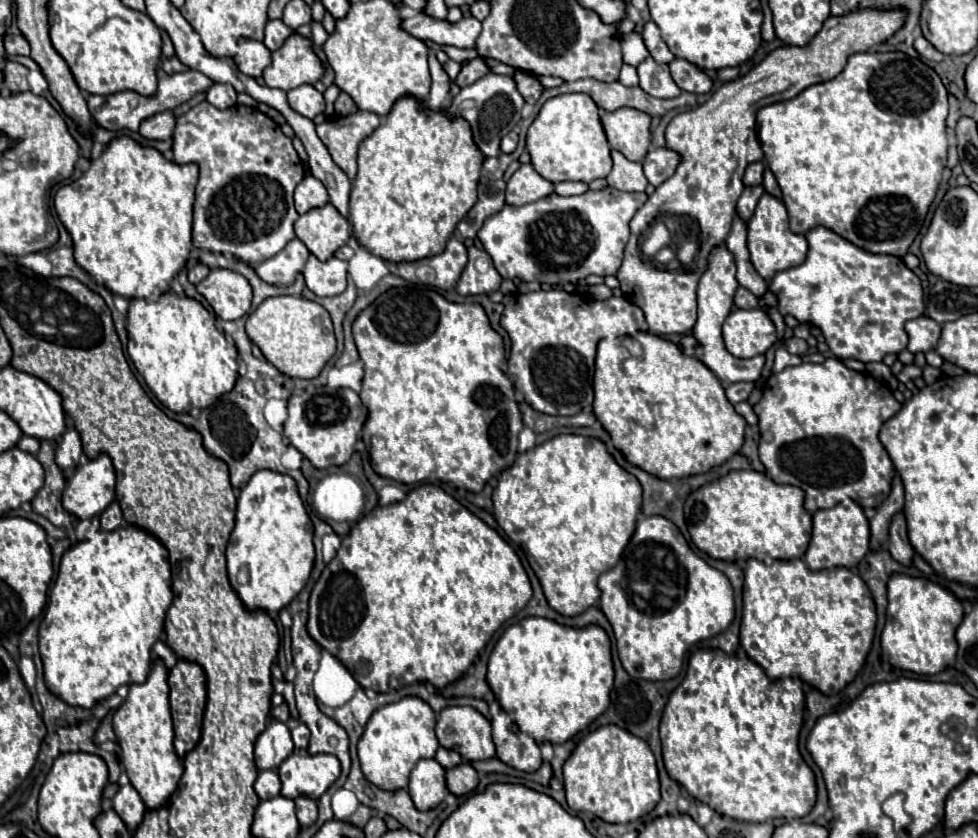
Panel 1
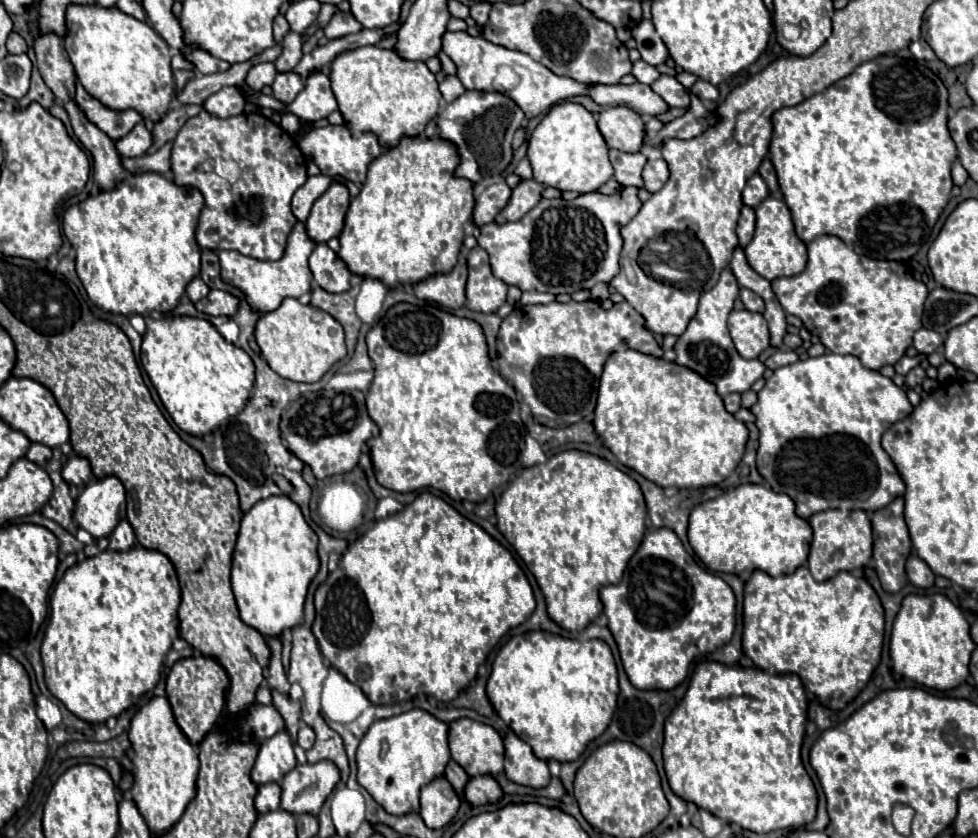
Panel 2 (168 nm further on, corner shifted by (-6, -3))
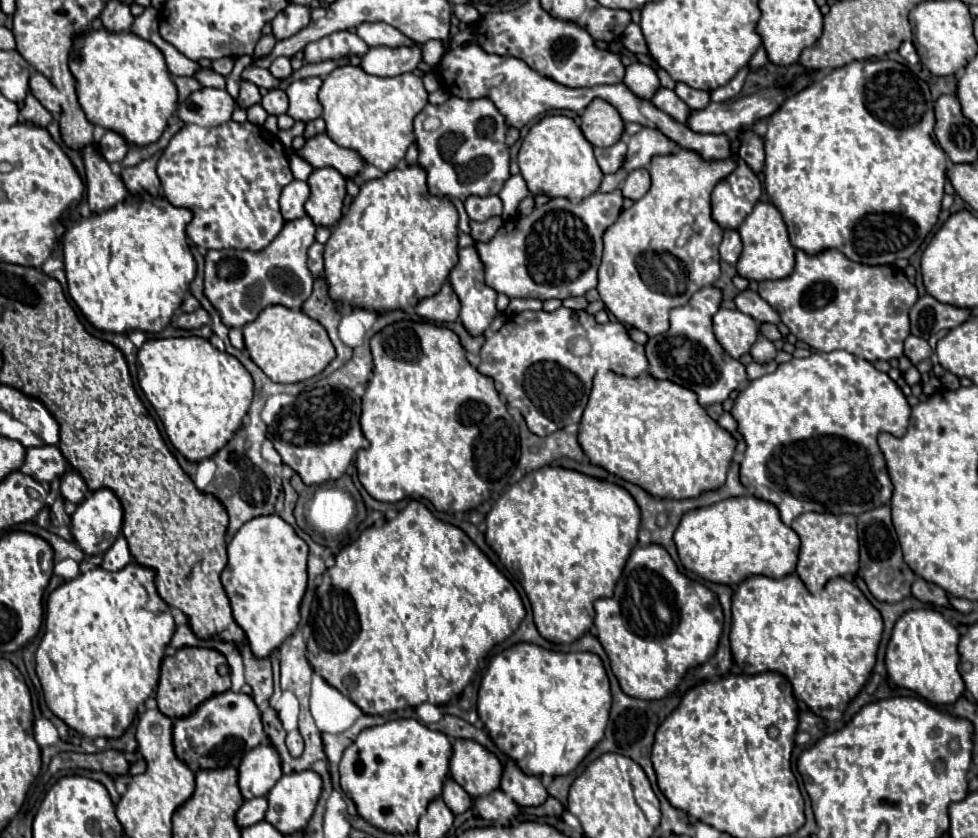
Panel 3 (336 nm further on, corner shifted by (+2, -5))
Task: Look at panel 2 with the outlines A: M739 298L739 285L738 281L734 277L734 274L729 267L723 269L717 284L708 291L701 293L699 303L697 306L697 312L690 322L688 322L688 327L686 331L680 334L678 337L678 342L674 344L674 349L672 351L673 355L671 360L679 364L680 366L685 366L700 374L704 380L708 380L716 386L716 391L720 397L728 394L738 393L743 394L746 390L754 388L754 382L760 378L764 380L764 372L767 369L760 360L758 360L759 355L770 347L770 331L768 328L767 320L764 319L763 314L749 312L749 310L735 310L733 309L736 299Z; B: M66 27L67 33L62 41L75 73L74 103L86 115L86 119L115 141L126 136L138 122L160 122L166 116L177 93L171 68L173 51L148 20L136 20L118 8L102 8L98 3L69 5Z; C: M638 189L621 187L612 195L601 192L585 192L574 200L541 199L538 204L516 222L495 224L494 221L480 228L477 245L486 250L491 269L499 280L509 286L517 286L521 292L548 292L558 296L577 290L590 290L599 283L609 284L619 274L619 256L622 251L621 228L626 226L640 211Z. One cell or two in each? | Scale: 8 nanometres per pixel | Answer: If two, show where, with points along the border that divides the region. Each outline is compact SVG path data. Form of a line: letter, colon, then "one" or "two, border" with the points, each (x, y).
A: two, border (733, 309), (726, 321), (733, 346), (744, 358), (757, 359)
B: two, border (76, 80), (108, 108), (119, 111), (133, 109), (143, 120)
C: one

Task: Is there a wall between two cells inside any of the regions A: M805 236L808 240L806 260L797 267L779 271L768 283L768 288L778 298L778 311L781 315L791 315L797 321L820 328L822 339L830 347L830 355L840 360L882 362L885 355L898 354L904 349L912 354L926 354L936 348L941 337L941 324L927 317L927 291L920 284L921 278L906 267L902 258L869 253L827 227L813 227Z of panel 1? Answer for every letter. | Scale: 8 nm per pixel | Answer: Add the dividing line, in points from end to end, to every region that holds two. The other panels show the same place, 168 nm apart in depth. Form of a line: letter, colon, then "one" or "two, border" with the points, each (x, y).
A: two, border (925, 313), (916, 318), (911, 318), (904, 324), (908, 338), (906, 348)

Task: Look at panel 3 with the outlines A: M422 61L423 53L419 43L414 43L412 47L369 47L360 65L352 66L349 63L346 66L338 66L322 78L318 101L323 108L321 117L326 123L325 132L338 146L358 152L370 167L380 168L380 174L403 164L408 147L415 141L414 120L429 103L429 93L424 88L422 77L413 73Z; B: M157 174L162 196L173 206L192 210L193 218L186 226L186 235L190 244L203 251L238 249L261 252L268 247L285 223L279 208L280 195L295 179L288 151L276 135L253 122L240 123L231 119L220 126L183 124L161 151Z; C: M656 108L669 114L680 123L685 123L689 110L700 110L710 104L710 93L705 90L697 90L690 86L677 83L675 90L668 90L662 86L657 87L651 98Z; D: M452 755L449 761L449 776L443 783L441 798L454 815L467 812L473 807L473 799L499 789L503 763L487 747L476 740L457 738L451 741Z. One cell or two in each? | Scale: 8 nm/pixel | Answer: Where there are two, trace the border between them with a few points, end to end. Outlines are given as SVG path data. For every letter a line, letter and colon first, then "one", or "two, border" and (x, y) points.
A: two, border (358, 65), (368, 73), (381, 76), (391, 76), (406, 71), (412, 72)
B: one
C: two, border (675, 90), (675, 93), (691, 109)
D: two, border (449, 775), (462, 787), (472, 799)

